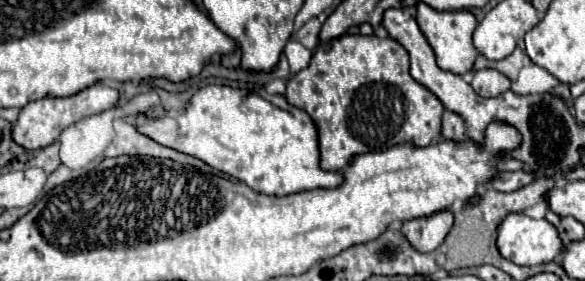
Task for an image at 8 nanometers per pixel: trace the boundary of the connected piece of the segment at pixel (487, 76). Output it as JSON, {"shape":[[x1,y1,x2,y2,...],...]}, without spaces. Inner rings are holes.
{"shape":[[480,69,474,71,472,87,482,97,498,97,510,89,510,79,496,69]]}

